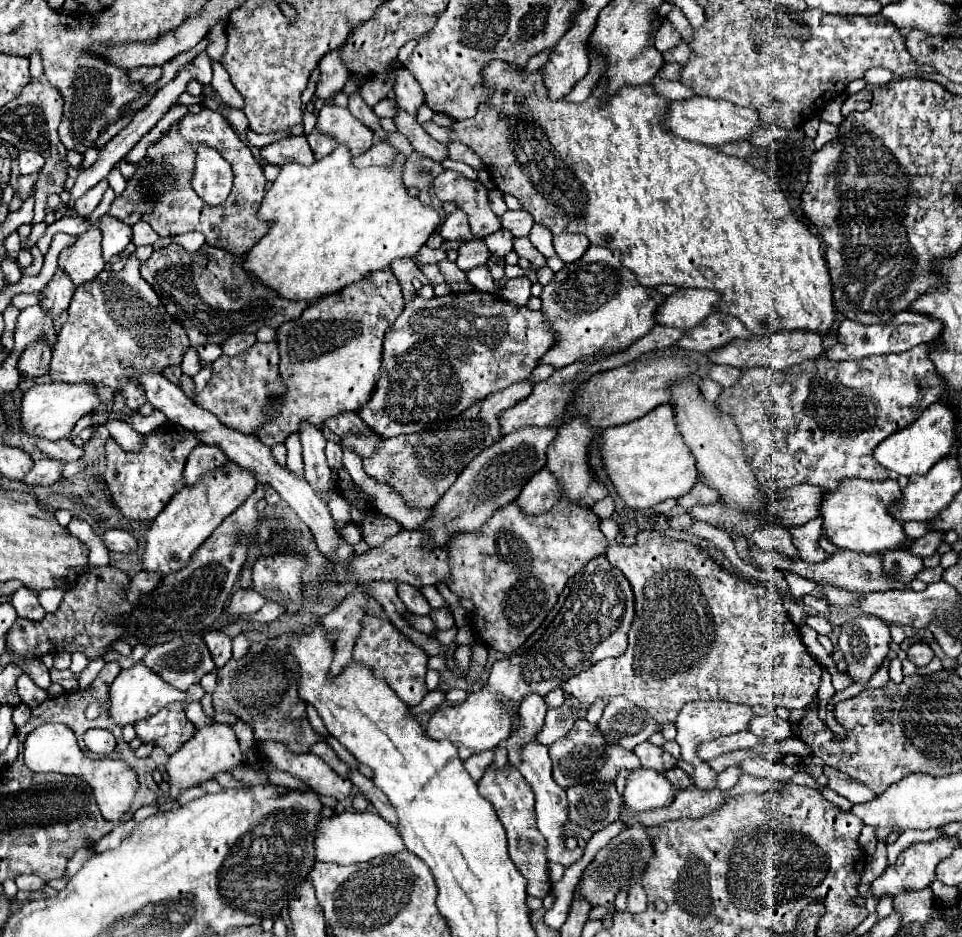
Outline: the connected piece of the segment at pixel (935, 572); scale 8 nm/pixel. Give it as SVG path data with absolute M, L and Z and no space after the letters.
M937 565L937 567L933 567L933 569L925 569L925 571L921 571L921 575L917 577L917 579L921 579L923 583L935 583L935 581L939 581L941 579L941 575L943 575L943 569Z

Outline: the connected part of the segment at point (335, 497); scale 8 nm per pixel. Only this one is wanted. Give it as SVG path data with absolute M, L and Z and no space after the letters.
M339 490L333 491L327 503L333 519L339 524L352 523L349 505Z

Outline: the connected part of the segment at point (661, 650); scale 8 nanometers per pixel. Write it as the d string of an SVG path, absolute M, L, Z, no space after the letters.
M641 531L635 539L637 541L631 547L613 543L607 549L609 563L625 573L635 593L635 617L629 629L629 647L621 657L605 659L589 671L561 683L565 693L587 705L593 705L599 697L609 701L615 695L625 695L631 703L649 711L661 725L675 723L681 707L697 699L721 699L747 707L785 707L789 711L805 709L815 701L823 669L807 653L801 643L799 627L789 619L783 599L777 593L723 569L697 543L673 539L657 531Z

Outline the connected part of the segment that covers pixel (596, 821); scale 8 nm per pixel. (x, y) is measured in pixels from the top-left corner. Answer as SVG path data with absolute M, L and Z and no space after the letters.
M589 783L567 789L569 799L569 821L599 831L619 819L619 805L623 803L615 785Z

